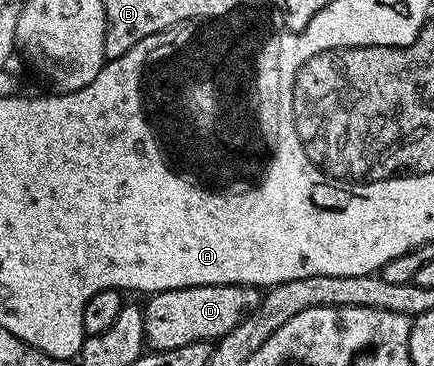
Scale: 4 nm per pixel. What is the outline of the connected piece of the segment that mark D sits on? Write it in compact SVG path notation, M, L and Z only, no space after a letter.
M195 285L185 289L167 289L147 298L144 310L144 339L149 350L186 347L186 343L225 337L252 310L260 306L261 290L255 285Z

